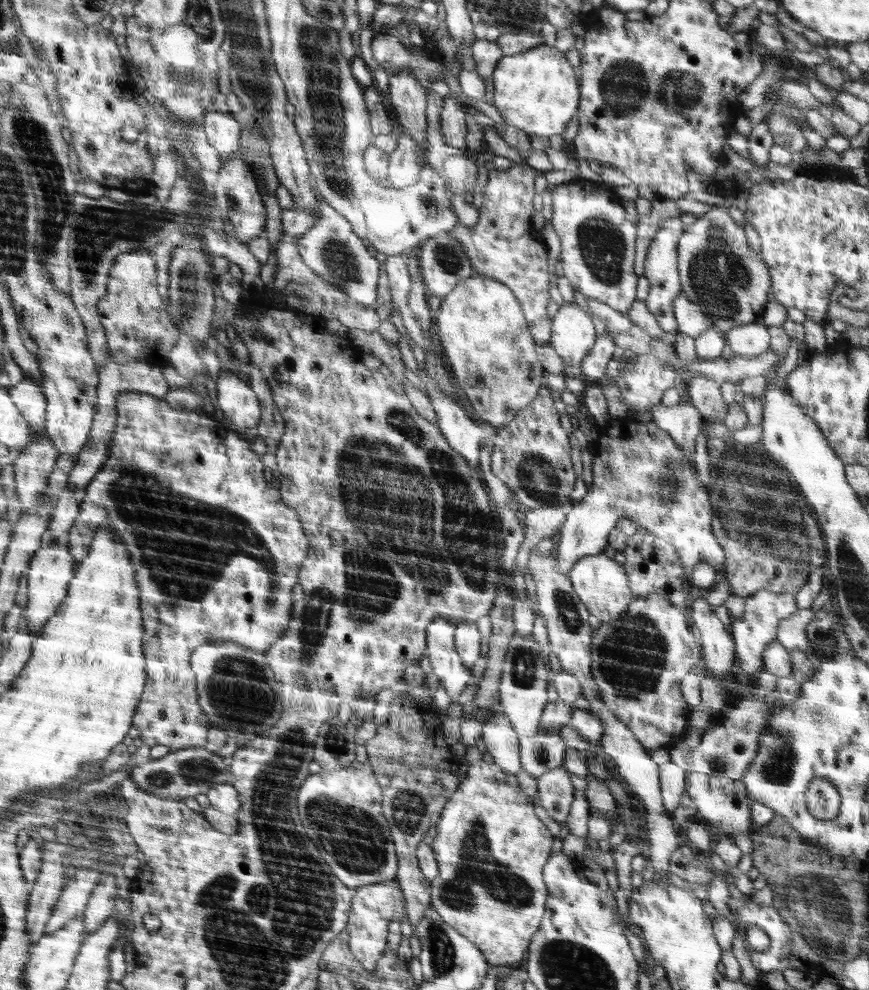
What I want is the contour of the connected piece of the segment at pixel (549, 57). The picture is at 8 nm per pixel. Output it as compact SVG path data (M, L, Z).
M540 43L520 54L502 58L489 80L494 87L494 106L506 123L528 135L542 136L545 140L566 130L566 124L578 108L578 82L572 66L556 47Z

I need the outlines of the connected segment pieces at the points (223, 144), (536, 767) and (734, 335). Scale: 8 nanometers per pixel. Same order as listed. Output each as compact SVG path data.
M210 111L204 114L203 131L208 142L220 157L237 154L240 149L239 138L243 126L230 113Z
M559 730L552 733L540 732L533 737L519 736L521 768L538 779L542 774L548 774L548 770L563 764L565 746Z
M762 320L731 328L725 332L725 344L736 356L752 357L770 348L768 326Z

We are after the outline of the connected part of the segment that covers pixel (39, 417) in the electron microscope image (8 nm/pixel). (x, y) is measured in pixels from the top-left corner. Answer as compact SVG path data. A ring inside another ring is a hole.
M27 376L20 384L9 387L10 394L29 420L32 438L36 439L45 430L47 400L39 382Z

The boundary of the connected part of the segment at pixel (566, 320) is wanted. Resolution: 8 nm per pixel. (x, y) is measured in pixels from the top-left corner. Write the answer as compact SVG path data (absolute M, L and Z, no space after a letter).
M564 303L552 319L550 345L563 362L582 364L597 336L590 315L576 303Z

